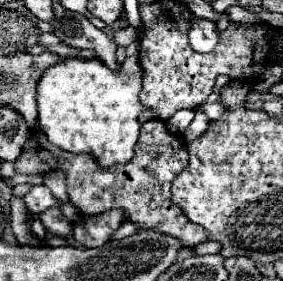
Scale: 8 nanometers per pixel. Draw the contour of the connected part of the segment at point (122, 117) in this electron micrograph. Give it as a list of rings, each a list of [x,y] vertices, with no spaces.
[[[137,54],[129,56],[119,72],[111,72],[97,58],[65,60],[47,68],[39,80],[39,126],[51,144],[71,154],[91,154],[101,168],[125,164],[135,154],[141,128],[137,122],[137,114],[143,110],[139,92],[141,66]]]

